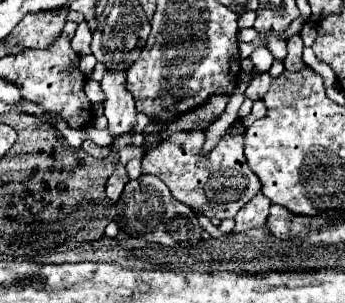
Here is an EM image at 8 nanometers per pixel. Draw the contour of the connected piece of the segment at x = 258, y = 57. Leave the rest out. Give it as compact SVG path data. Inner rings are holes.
M257 48L251 54L251 60L253 60L255 68L257 68L257 74L267 72L271 68L271 64L273 64L273 56L271 54L263 54L263 52L265 52L265 48Z

